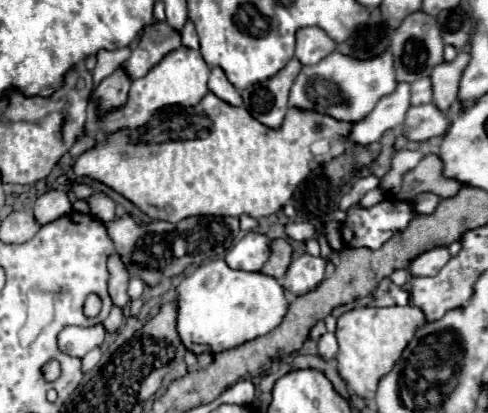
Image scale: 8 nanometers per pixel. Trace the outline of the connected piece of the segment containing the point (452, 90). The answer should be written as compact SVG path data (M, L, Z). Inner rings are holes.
M460 52L456 60L442 62L432 70L430 80L432 80L434 104L438 106L438 110L446 112L458 100L458 84L468 62L470 62L470 54Z

